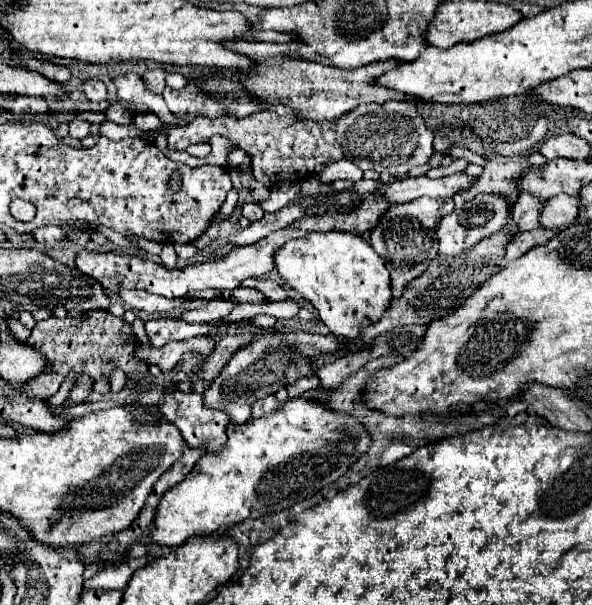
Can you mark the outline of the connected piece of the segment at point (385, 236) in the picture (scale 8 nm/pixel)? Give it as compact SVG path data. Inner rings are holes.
M419 198L409 204L399 204L395 206L395 210L383 214L383 222L379 222L379 226L371 232L371 246L383 258L385 266L391 272L393 298L399 298L403 286L407 286L411 278L423 274L431 258L435 258L439 248L439 242L435 242L435 226L439 226L439 218L443 218L451 210L453 210L453 200L443 202L443 200Z

